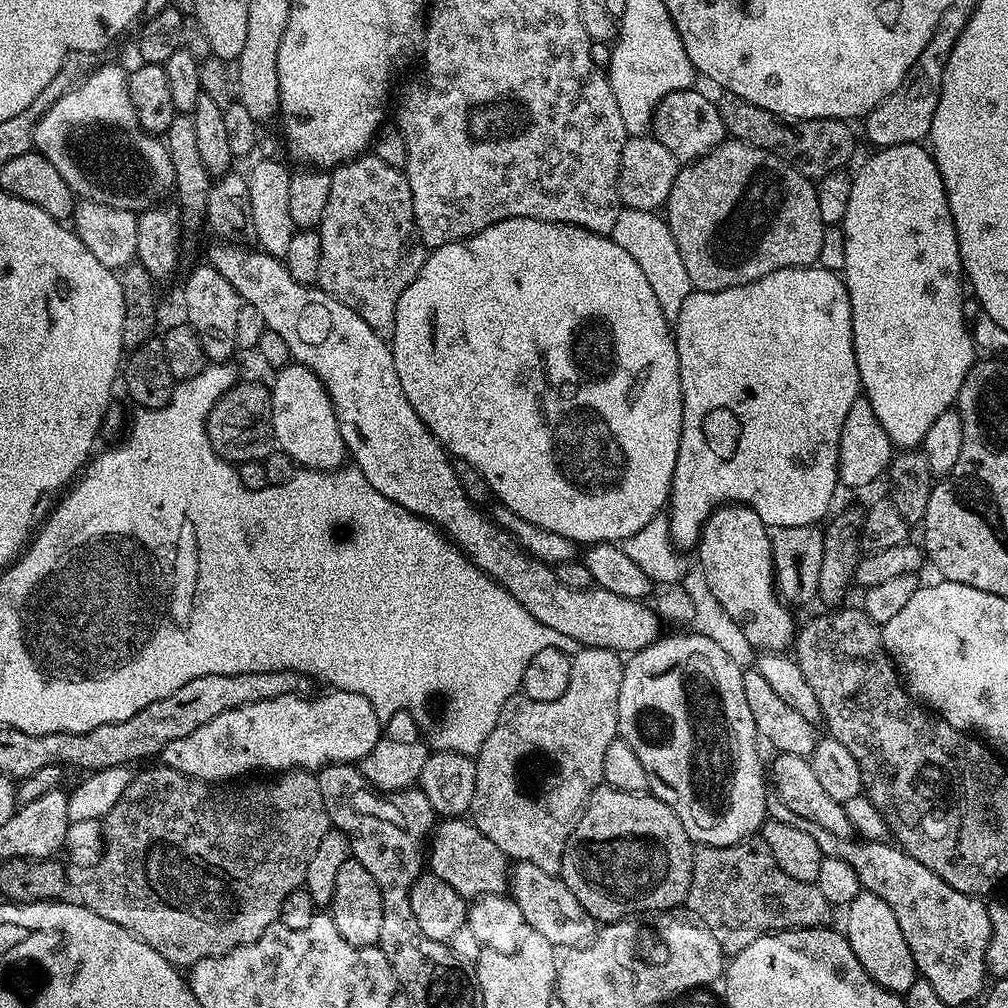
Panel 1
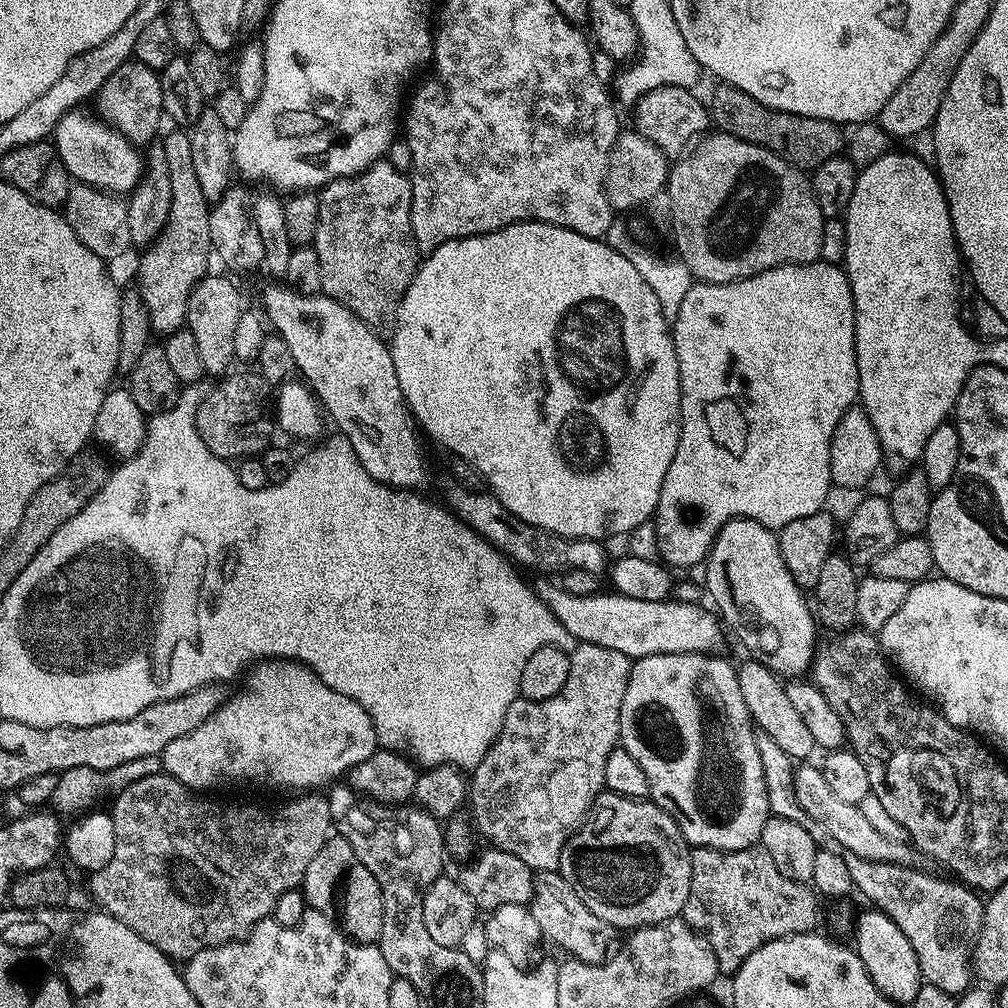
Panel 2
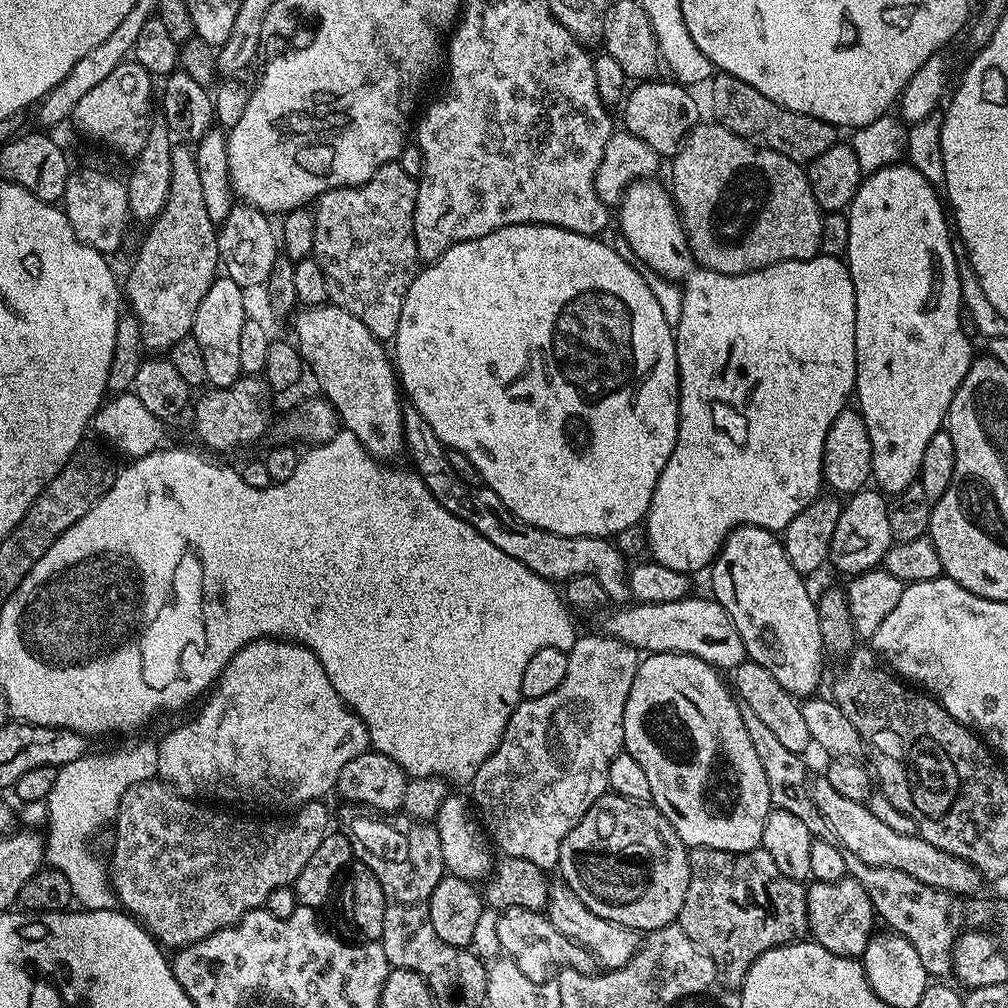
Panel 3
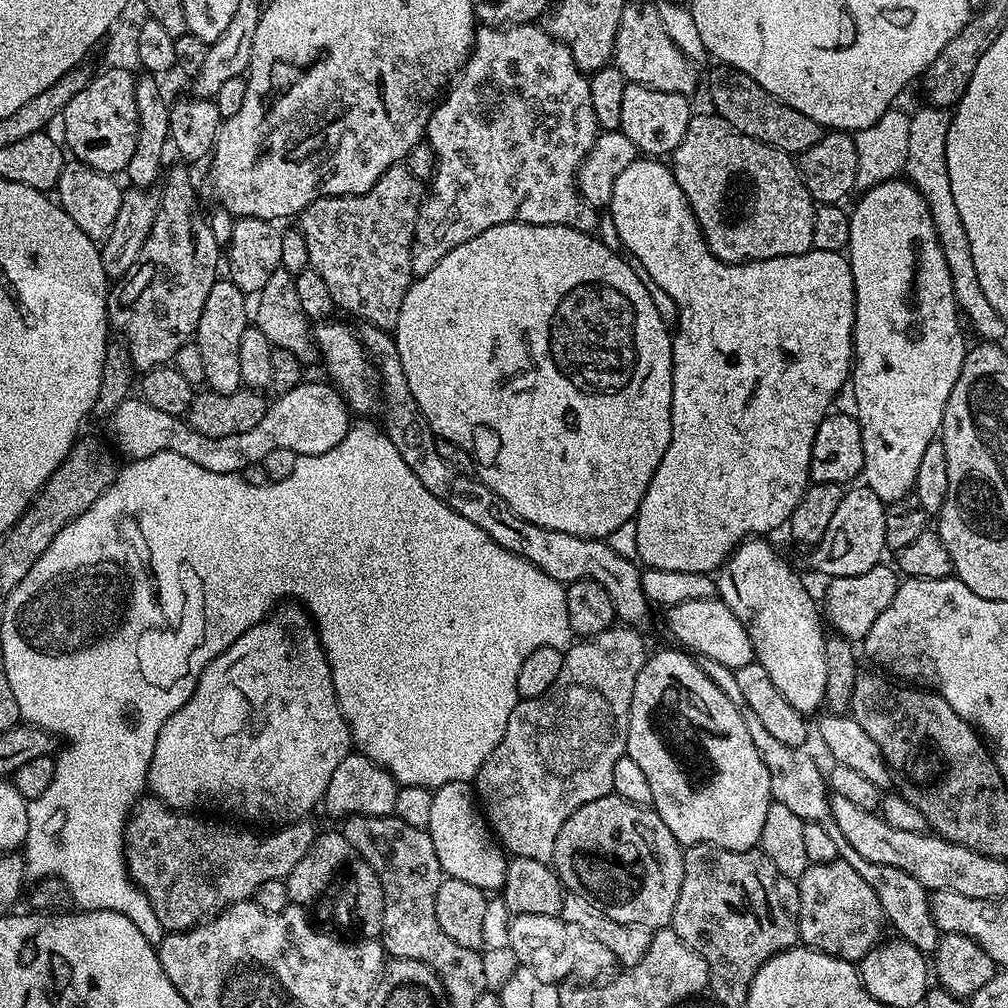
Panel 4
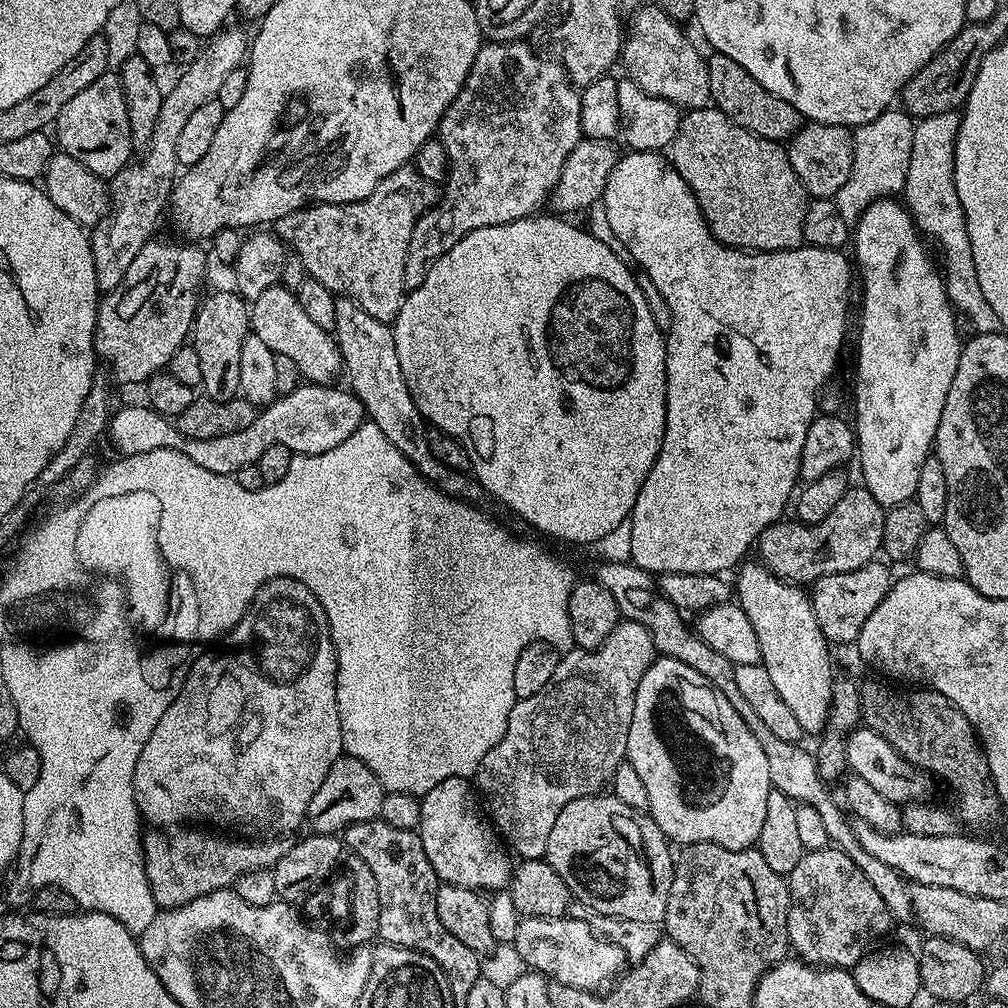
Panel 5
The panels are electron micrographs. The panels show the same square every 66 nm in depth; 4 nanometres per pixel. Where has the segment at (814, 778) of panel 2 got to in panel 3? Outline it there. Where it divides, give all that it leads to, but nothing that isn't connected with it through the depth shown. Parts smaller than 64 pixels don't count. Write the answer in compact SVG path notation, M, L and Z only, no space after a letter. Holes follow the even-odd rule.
M820 774L817 780L815 777L811 781L810 791L814 806L818 806L829 833L844 852L854 854L854 858L862 858L862 862L870 866L886 866L902 870L918 878L918 882L934 886L938 892L955 894L957 897L979 893L976 891L980 888L982 877L974 865L954 854L946 854L946 850L938 850L938 846L930 846L930 842L926 842L918 834L912 836L890 830L877 815L871 813L867 803L859 804L851 798L838 794L838 790L830 786L827 775Z

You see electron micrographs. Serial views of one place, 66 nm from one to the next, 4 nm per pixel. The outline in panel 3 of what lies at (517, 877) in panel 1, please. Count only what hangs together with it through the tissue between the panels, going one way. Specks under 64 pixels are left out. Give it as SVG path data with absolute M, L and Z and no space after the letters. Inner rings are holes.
M556 882L549 887L546 915L554 930L558 930L567 940L579 944L595 963L597 960L601 964L601 969L626 966L626 962L630 962L630 958L634 958L634 954L642 947L641 933L630 926L598 918L598 914L594 914L594 910L590 910L590 906L586 906L586 902L582 902L582 898L578 898L578 894L574 894L574 890L570 890L566 883Z

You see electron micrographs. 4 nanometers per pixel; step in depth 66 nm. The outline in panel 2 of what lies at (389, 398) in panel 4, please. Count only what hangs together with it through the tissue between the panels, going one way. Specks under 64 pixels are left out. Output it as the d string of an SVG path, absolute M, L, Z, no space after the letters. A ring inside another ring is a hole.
M452 482L448 488L446 504L456 513L462 524L470 525L493 548L497 548L517 565L533 568L536 572L557 572L557 574L583 568L597 574L603 573L605 545L601 541L575 540L569 536L547 532L538 526L530 526L530 522L522 522L518 514L510 514L510 510L506 510L506 506L502 506L500 499L493 496L491 491L475 492L459 482Z

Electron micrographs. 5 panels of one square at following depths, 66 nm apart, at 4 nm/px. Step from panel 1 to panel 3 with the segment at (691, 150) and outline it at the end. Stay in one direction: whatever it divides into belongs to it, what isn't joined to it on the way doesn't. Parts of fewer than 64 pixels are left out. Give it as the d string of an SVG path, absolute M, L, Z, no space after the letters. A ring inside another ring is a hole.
M649 78L637 83L636 89L632 88L627 93L622 104L622 109L624 108L622 128L623 131L634 134L634 138L642 138L642 142L646 142L646 146L650 146L650 150L654 150L657 156L671 158L680 153L680 148L701 119L700 108L685 85L671 79L668 79L669 81L660 79Z

